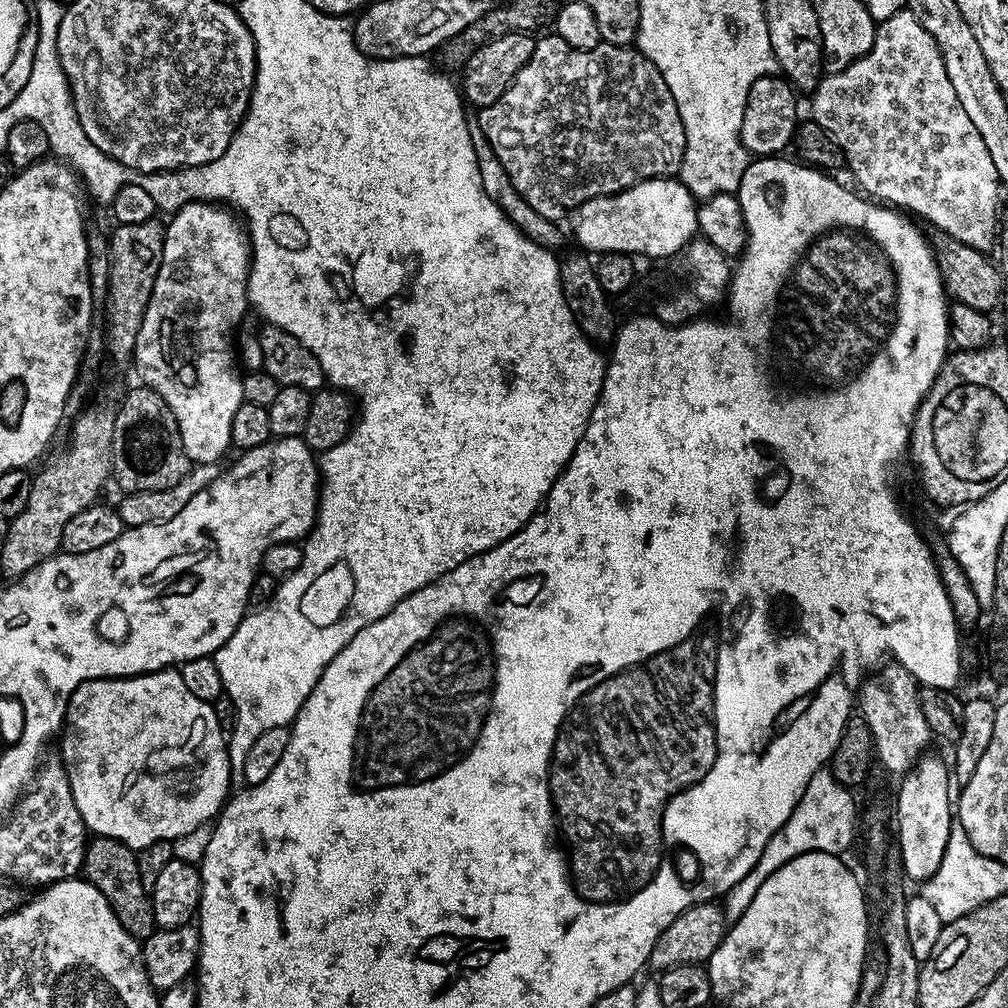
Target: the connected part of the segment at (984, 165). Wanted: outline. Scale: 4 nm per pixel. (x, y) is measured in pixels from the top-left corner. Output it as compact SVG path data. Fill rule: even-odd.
M901 10L879 21L872 49L842 71L821 75L810 96L811 119L840 147L847 171L852 171L853 178L860 183L861 193L885 205L917 212L933 224L933 229L950 234L979 252L991 253L992 244L994 248L998 240L1000 175L990 150L986 150L986 142L982 142L982 134L978 134L954 94L954 82L946 74L934 38L930 38L926 26L914 13Z

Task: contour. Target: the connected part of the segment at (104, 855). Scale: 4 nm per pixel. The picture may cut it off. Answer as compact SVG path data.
M96 836L84 849L83 879L92 884L114 910L118 922L122 922L122 930L130 934L135 940L143 942L150 938L152 932L157 931L152 909L152 897L149 889L142 886L142 878L138 874L136 852L127 848L122 842L114 838Z

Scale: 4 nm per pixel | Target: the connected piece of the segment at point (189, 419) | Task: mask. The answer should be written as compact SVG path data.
M193 200L191 204L184 204L171 213L169 220L172 221L167 221L164 230L162 266L142 318L142 330L138 330L134 353L134 365L144 379L141 380L143 387L152 388L160 395L162 402L170 406L178 422L182 446L188 459L198 464L223 461L224 451L232 448L230 422L234 422L234 410L244 403L240 385L242 376L239 371L236 373L238 360L234 355L234 329L245 319L244 311L250 308L250 248L241 221L228 211L227 207L216 202Z

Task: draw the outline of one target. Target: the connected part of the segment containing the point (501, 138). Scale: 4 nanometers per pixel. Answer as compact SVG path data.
M555 34L539 37L534 54L518 70L512 85L490 106L479 109L480 125L506 166L514 190L542 218L557 222L582 202L626 190L656 176L672 178L679 173L686 150L686 130L666 86L666 78L645 56L632 46L605 44L590 50L578 50Z

